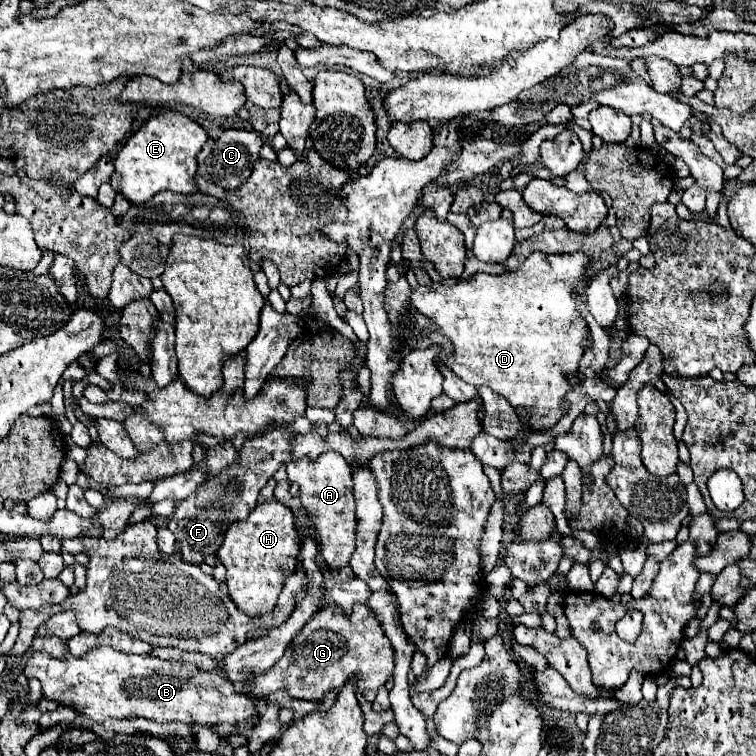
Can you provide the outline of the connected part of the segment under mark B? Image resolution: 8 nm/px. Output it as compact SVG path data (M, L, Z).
M96 647L96 651L86 653L84 657L72 657L66 655L64 659L56 659L48 655L46 651L34 651L26 665L24 675L30 679L38 679L42 683L42 695L50 701L56 701L60 705L72 707L76 713L90 717L96 723L102 723L106 719L130 719L130 717L144 717L154 719L158 723L188 723L188 725L204 725L212 727L218 723L240 723L248 721L256 715L256 705L238 693L232 683L228 683L222 675L216 671L200 671L192 663L182 661L162 661L150 655L124 655L120 651L114 651L112 647Z

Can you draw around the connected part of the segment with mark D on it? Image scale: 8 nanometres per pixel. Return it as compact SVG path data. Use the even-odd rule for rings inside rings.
M530 253L516 271L502 275L492 273L474 273L466 281L458 281L452 287L444 287L438 281L432 281L430 287L418 285L410 291L410 305L416 313L434 321L438 331L452 341L452 355L442 361L454 375L462 381L476 387L490 387L496 395L504 397L514 409L524 409L530 419L530 429L554 427L558 419L566 413L562 409L566 393L572 385L566 379L566 373L578 371L582 359L582 343L590 339L588 323L578 313L576 303L586 301L586 281L582 275L590 259L582 253Z

